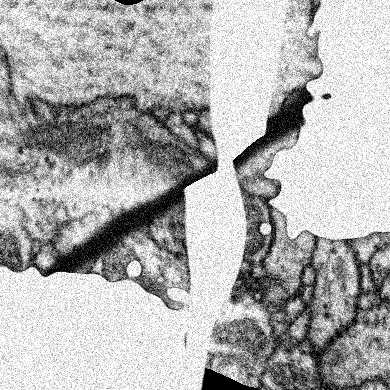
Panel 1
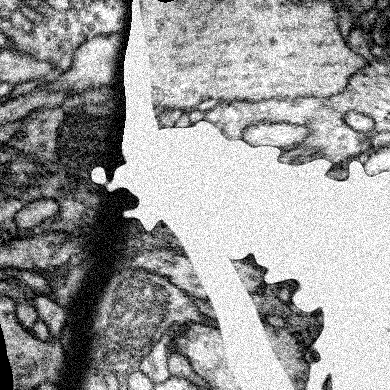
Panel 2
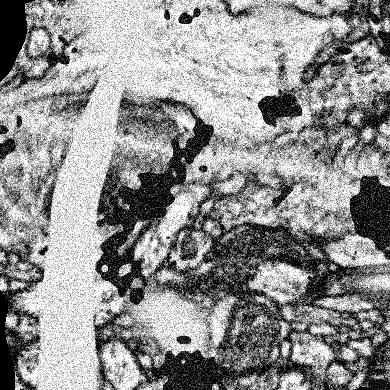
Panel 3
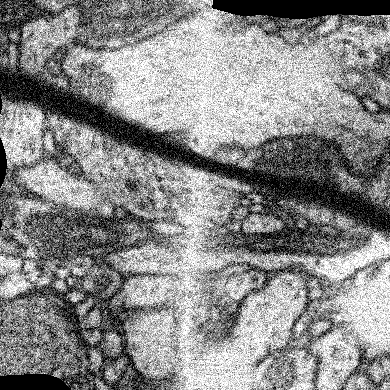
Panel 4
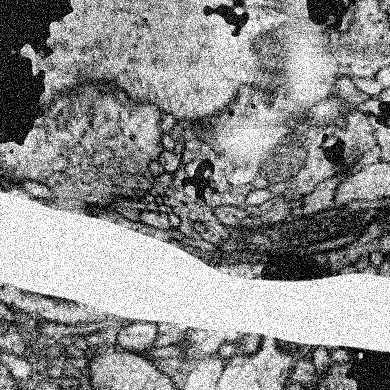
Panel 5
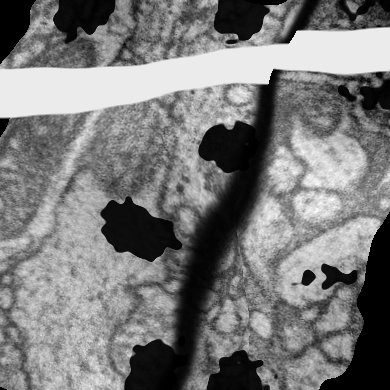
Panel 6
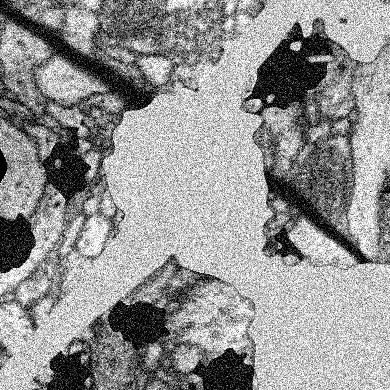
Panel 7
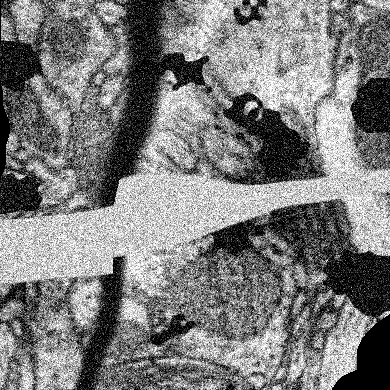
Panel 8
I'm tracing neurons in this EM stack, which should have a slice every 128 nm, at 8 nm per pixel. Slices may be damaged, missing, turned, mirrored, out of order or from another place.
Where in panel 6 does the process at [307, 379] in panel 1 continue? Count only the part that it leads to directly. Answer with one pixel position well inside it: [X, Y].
[339, 313]

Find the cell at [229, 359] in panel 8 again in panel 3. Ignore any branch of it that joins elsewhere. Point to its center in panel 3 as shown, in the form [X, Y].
[306, 214]

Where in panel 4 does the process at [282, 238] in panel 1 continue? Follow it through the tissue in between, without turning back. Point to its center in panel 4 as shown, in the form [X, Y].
[263, 324]

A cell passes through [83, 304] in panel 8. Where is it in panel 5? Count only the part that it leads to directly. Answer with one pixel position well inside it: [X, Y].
[200, 388]

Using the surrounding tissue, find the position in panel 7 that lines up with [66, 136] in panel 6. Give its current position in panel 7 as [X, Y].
[374, 172]

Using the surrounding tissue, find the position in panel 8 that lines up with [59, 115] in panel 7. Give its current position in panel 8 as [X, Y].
[68, 291]

